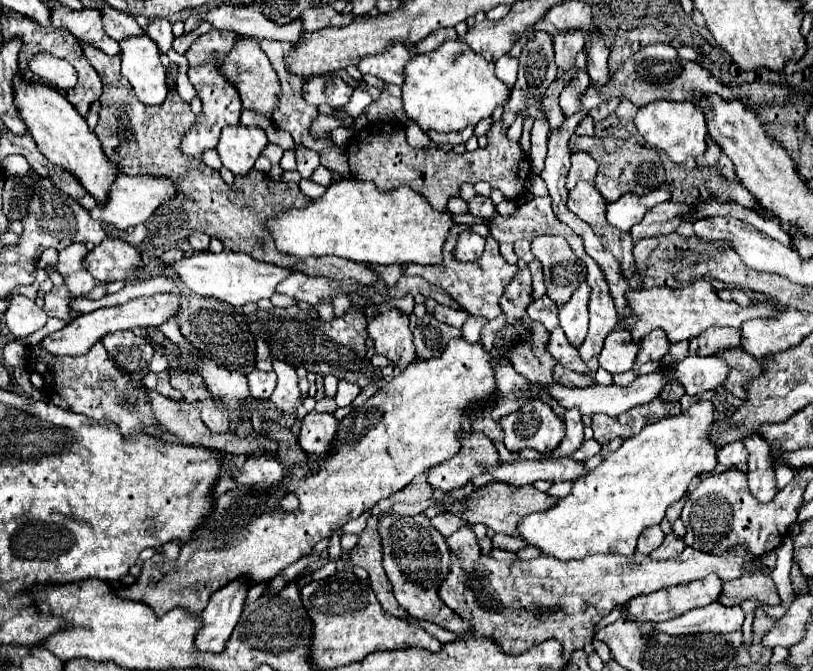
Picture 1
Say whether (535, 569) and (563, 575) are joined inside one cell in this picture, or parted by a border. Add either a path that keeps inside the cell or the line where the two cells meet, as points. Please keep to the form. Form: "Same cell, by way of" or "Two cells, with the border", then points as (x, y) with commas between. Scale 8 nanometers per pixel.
Same cell, by way of (554, 566)

